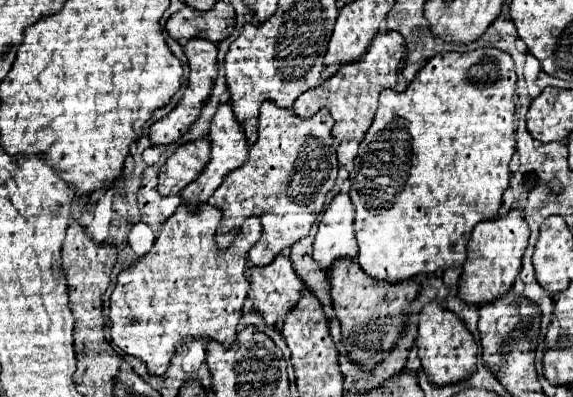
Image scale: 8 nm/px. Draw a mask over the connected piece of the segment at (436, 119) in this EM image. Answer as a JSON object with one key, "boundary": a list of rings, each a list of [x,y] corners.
{"boundary":[[[477,48],[465,54],[441,52],[425,62],[425,66],[417,72],[417,76],[411,80],[405,92],[395,92],[389,88],[381,92],[377,114],[373,118],[371,128],[367,130],[365,138],[359,144],[359,154],[349,174],[349,182],[351,182],[349,194],[355,206],[355,236],[359,242],[357,262],[371,278],[385,280],[385,282],[399,282],[399,280],[415,278],[419,274],[427,276],[433,272],[441,272],[451,268],[453,264],[461,266],[465,262],[465,250],[467,250],[471,230],[483,218],[497,216],[497,210],[501,206],[501,196],[509,186],[509,162],[515,152],[515,104],[513,104],[515,80],[517,80],[517,74],[515,74],[515,62],[511,54],[497,48]]]}

